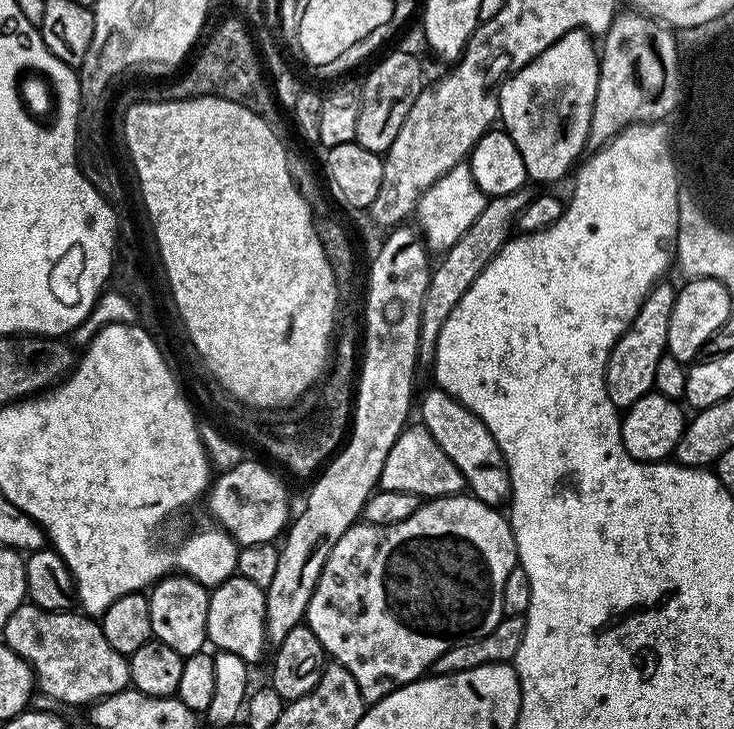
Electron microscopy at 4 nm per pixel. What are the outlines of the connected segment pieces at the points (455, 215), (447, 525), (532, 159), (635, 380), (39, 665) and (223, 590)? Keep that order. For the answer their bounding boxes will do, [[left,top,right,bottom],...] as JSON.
[[414,163,486,254],[306,494,517,705],[498,30,600,184],[606,282,677,410],[2,602,129,706],[206,574,268,666]]

